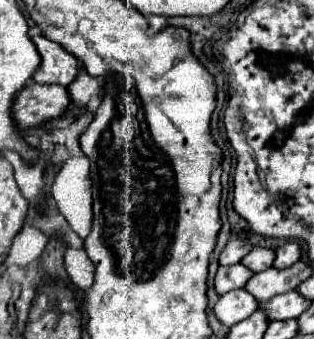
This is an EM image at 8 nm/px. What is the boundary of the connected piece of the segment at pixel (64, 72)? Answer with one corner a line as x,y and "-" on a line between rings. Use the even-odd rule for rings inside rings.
34,36
32,42
36,44
36,48
42,56
42,64
34,72
32,80
36,84
68,86
78,74
78,66
80,66
78,58
74,58
62,46
58,46
56,42
52,42
44,36

